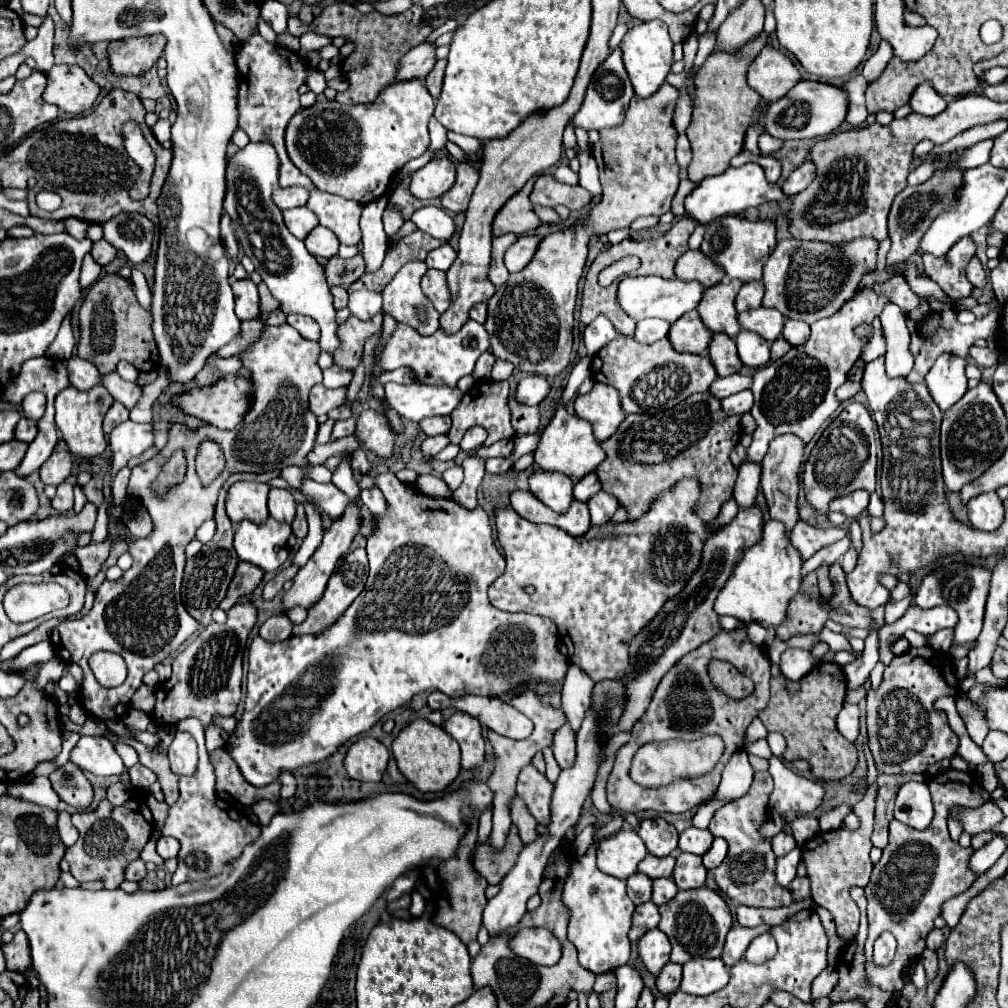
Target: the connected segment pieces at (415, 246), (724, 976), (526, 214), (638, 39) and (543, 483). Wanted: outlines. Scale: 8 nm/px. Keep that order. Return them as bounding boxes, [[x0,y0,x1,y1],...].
[[370,231,446,293],[680,959,728,995],[492,177,540,235],[620,21,674,97],[528,471,572,513]]

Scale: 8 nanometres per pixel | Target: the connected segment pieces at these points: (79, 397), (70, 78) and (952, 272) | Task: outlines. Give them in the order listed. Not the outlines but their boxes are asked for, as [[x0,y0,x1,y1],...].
[[56,387,112,461],[42,65,100,113],[922,237,976,301]]

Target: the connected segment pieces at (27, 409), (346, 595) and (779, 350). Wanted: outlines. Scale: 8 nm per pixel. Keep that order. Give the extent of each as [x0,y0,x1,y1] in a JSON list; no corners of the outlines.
[[21,393,46,421],[292,547,368,635],[772,337,792,361]]

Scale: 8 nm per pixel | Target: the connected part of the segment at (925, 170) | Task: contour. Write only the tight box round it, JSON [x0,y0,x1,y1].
[907,161,935,186]

